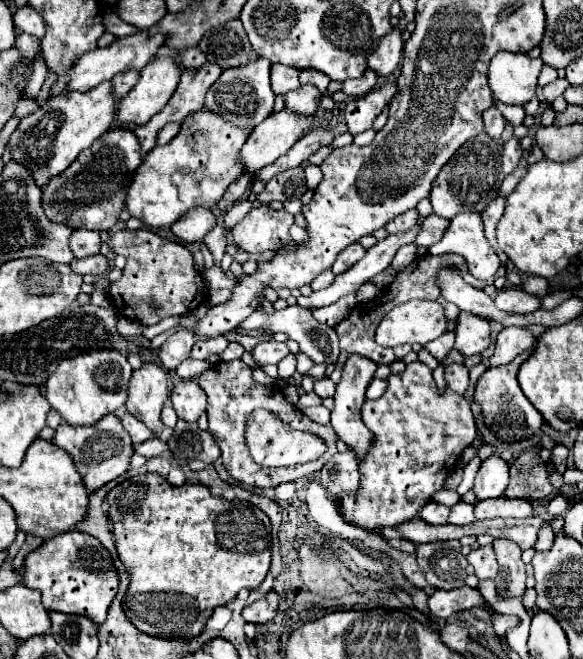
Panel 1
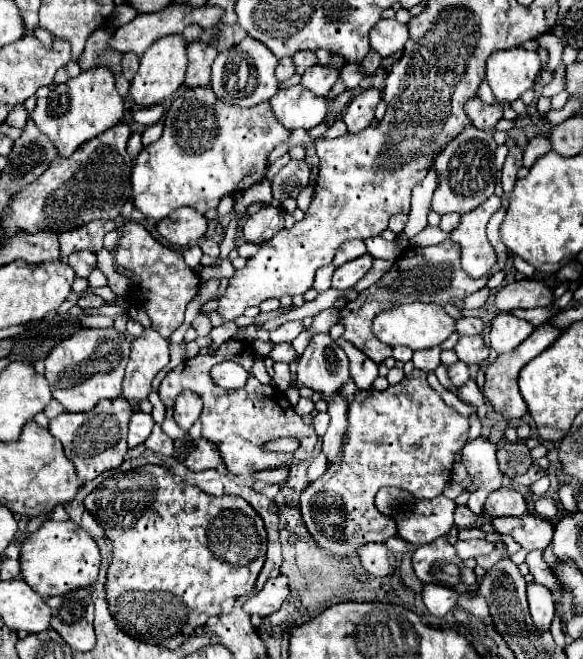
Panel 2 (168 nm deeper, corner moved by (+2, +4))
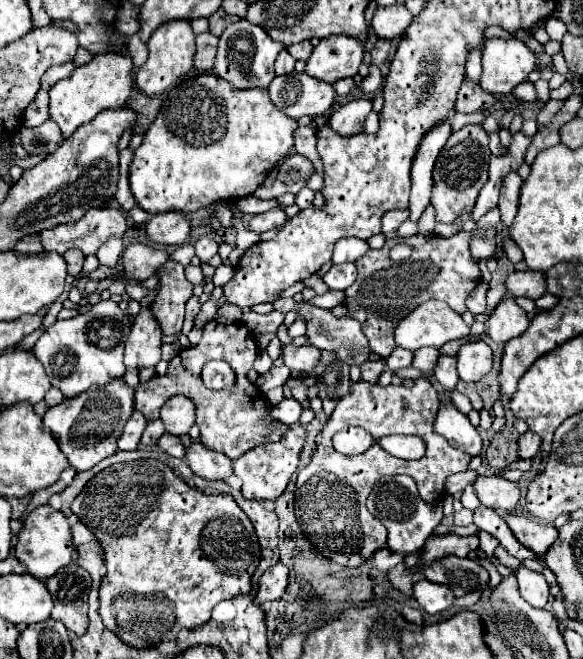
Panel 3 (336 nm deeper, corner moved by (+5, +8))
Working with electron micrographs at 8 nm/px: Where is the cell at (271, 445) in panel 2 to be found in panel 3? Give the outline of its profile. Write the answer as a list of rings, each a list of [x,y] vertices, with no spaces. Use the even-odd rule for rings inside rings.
[[[293,427],[291,431],[287,431],[287,435],[283,435],[281,441],[267,443],[263,447],[255,447],[255,449],[247,451],[247,455],[239,457],[233,463],[233,473],[243,481],[243,487],[241,487],[243,497],[257,499],[257,501],[277,499],[285,491],[291,475],[297,469],[299,451],[301,451],[303,443],[305,443],[305,429],[303,427]]]

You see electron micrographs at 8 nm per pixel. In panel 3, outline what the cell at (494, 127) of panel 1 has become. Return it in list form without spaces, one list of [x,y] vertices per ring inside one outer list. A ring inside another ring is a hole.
[[[465,79],[459,95],[457,95],[457,103],[455,103],[455,111],[457,113],[487,113],[495,107],[497,99],[493,95],[487,95],[487,91],[483,91],[477,83],[473,83],[471,79]]]

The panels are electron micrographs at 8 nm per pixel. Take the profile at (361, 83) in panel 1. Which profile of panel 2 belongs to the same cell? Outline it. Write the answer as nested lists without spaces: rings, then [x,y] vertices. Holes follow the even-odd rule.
[[[370,51],[370,53],[366,55],[366,59],[362,61],[362,67],[364,67],[364,73],[366,73],[366,75],[372,75],[372,73],[374,73],[376,69],[378,69],[380,61],[382,61],[382,57],[380,57],[378,53]]]

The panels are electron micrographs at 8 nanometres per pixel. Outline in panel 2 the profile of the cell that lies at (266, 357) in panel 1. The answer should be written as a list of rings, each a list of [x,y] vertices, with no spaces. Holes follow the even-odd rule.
[[[290,343],[274,345],[274,349],[270,351],[270,357],[274,361],[282,361],[282,363],[294,363],[294,361],[298,361],[298,353],[294,351],[294,347]]]

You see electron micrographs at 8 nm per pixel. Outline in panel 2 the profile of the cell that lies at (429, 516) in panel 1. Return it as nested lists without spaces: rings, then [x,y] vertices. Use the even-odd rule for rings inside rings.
[[[382,487],[378,493],[376,493],[376,505],[378,505],[378,511],[382,511],[384,515],[390,515],[390,519],[396,521],[396,527],[398,527],[398,537],[404,539],[406,543],[412,543],[412,545],[426,545],[426,543],[432,543],[434,539],[438,537],[444,537],[452,525],[454,525],[454,501],[440,495],[440,497],[434,497],[430,501],[424,501],[424,499],[416,499],[410,497],[408,493],[404,491],[398,491],[396,493],[396,487]]]

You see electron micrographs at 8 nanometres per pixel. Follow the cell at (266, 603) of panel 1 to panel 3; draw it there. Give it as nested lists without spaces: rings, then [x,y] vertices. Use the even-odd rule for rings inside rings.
[[[283,563],[269,567],[259,579],[259,591],[257,591],[255,603],[263,605],[267,601],[281,599],[287,587],[287,575],[289,575],[289,569]]]

